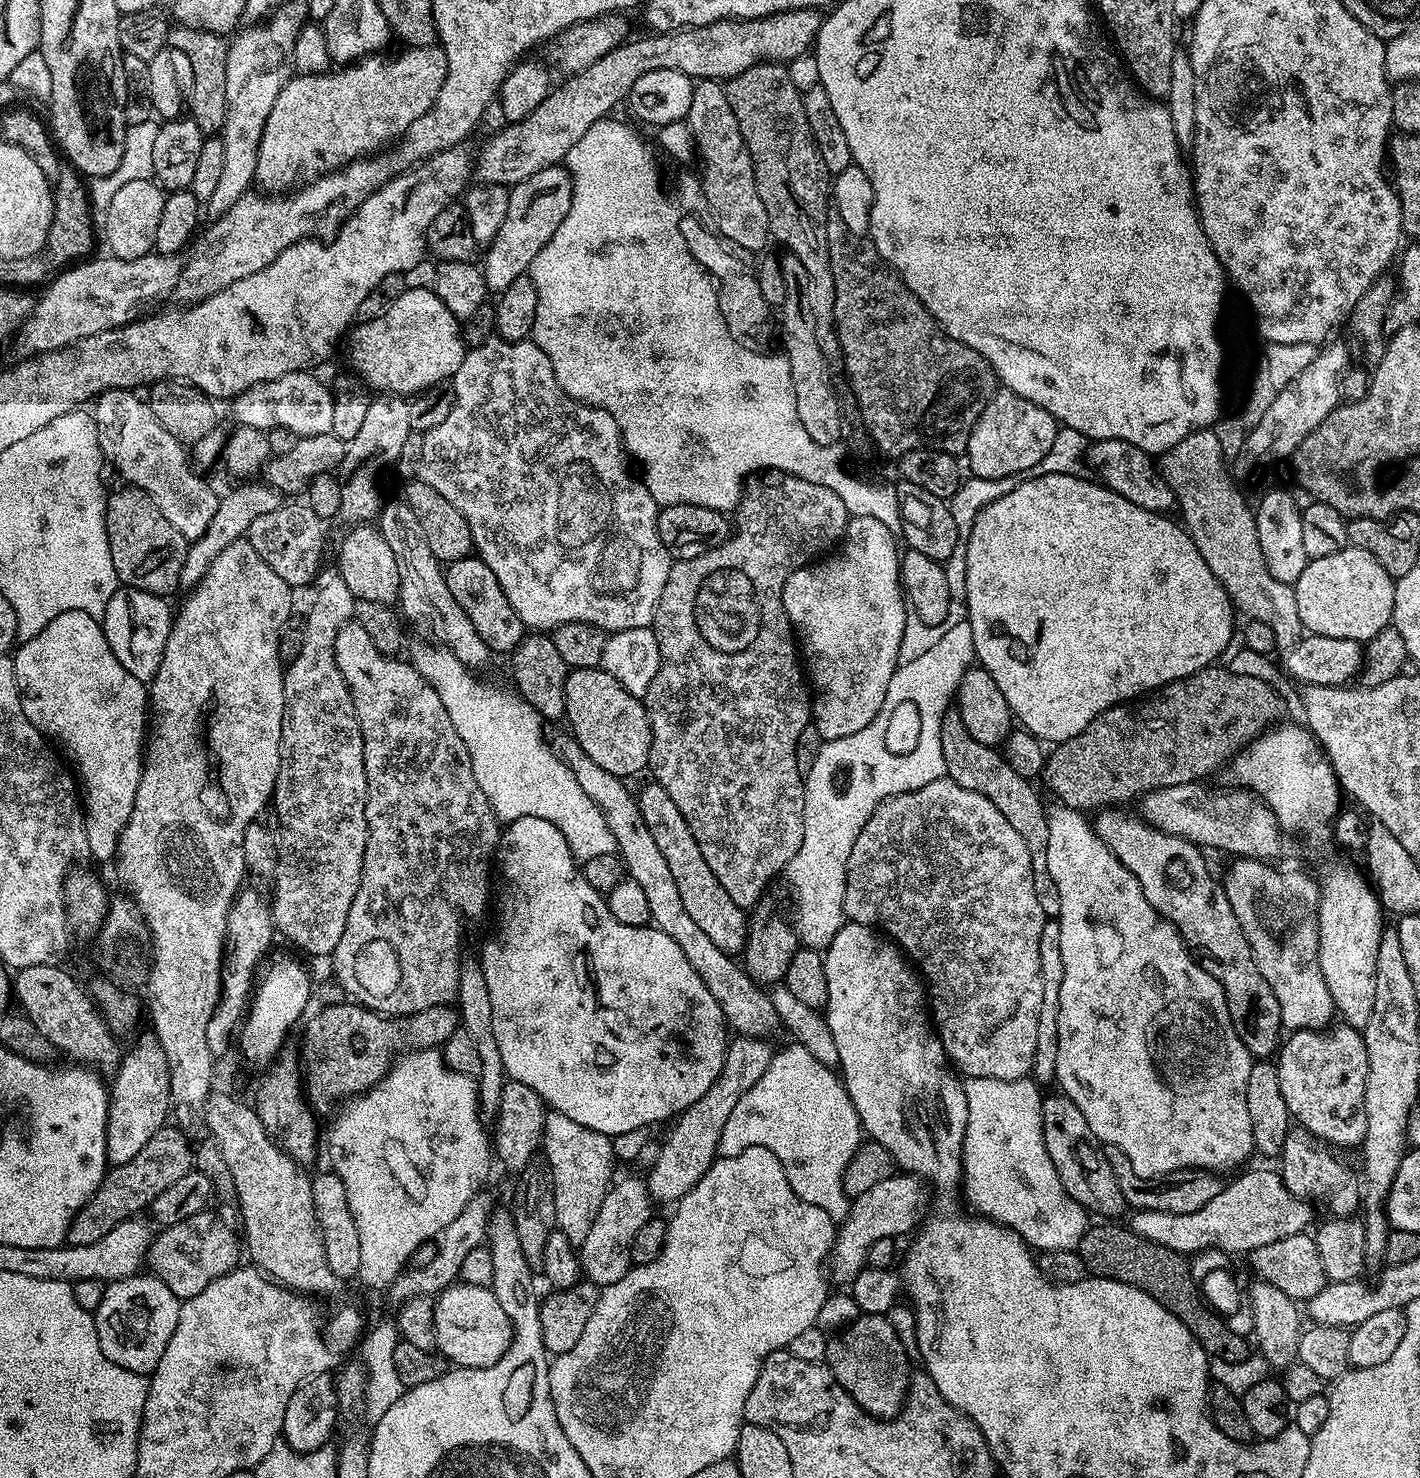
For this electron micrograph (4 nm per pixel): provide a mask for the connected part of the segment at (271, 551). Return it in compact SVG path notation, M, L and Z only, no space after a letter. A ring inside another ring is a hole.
M285 503L271 514L262 514L262 518L250 526L246 539L250 546L254 546L254 550L258 550L262 562L266 562L266 566L270 566L270 570L282 578L282 582L286 582L293 590L299 590L315 578L320 568L320 559L324 556L324 528L325 521L314 514L307 503Z

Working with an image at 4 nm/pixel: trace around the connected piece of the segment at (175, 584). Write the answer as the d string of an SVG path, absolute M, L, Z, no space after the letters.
M120 486L116 493L107 497L106 509L106 534L110 542L110 558L114 558L114 570L116 579L125 588L137 588L143 592L149 592L155 596L167 597L168 592L177 591L180 588L180 575L182 574L182 562L186 562L189 541L185 540L170 521L154 506L150 494L143 492L135 486Z

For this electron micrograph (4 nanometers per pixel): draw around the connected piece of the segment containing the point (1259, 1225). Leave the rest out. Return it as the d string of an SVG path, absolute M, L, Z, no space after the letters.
M1256 1168L1253 1172L1241 1171L1236 1181L1225 1183L1224 1189L1202 1210L1194 1214L1166 1214L1160 1210L1136 1210L1131 1213L1133 1232L1150 1242L1158 1242L1181 1254L1204 1252L1216 1248L1219 1252L1249 1254L1256 1248L1267 1246L1282 1238L1303 1233L1312 1220L1311 1203L1302 1201L1286 1190L1279 1171Z

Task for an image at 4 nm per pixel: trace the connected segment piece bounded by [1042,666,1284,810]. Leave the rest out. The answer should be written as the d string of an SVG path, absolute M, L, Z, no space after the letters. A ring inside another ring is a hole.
M1209 666L1165 684L1155 694L1137 699L1131 706L1106 709L1082 730L1082 734L1074 734L1074 738L1063 740L1047 753L1042 780L1048 783L1059 803L1081 810L1112 806L1124 802L1120 800L1136 798L1166 786L1203 781L1207 772L1223 769L1250 741L1273 727L1281 719L1280 711L1284 708L1279 694L1266 681L1232 671L1236 670Z

